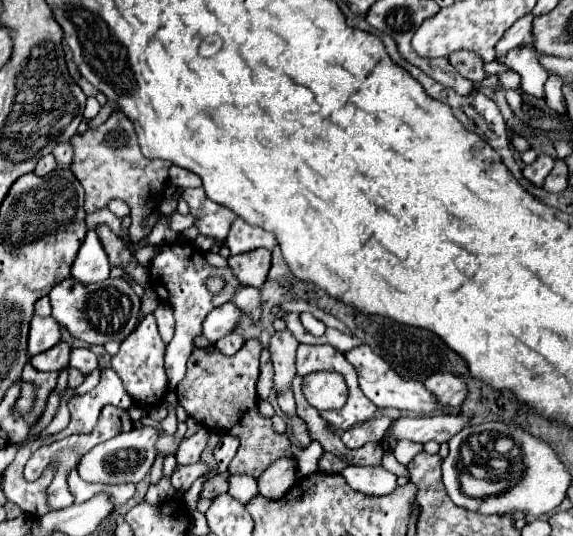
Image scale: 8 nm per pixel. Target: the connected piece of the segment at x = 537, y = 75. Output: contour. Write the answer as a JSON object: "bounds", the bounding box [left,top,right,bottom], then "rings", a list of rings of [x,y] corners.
{"bounds":[505,46,547,96],"rings":[[[525,46],[525,48],[515,48],[511,50],[507,56],[505,56],[505,64],[511,66],[513,70],[517,70],[521,74],[521,88],[527,92],[527,94],[533,94],[533,96],[545,96],[545,82],[547,82],[547,70],[541,66],[539,54]]]}

